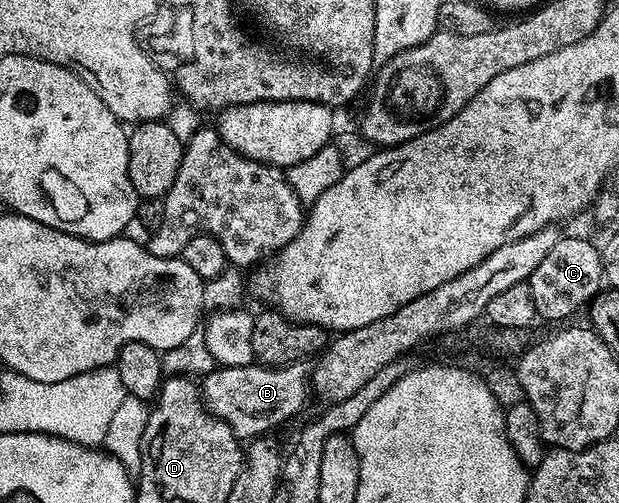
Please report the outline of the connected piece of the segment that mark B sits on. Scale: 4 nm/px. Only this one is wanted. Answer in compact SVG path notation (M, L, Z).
M255 361L237 367L217 366L216 370L203 376L199 388L204 408L210 413L214 413L214 417L224 419L237 439L251 441L272 433L275 427L282 426L287 419L298 414L307 405L308 391L310 395L310 367L304 361L287 363L285 367L265 367Z

